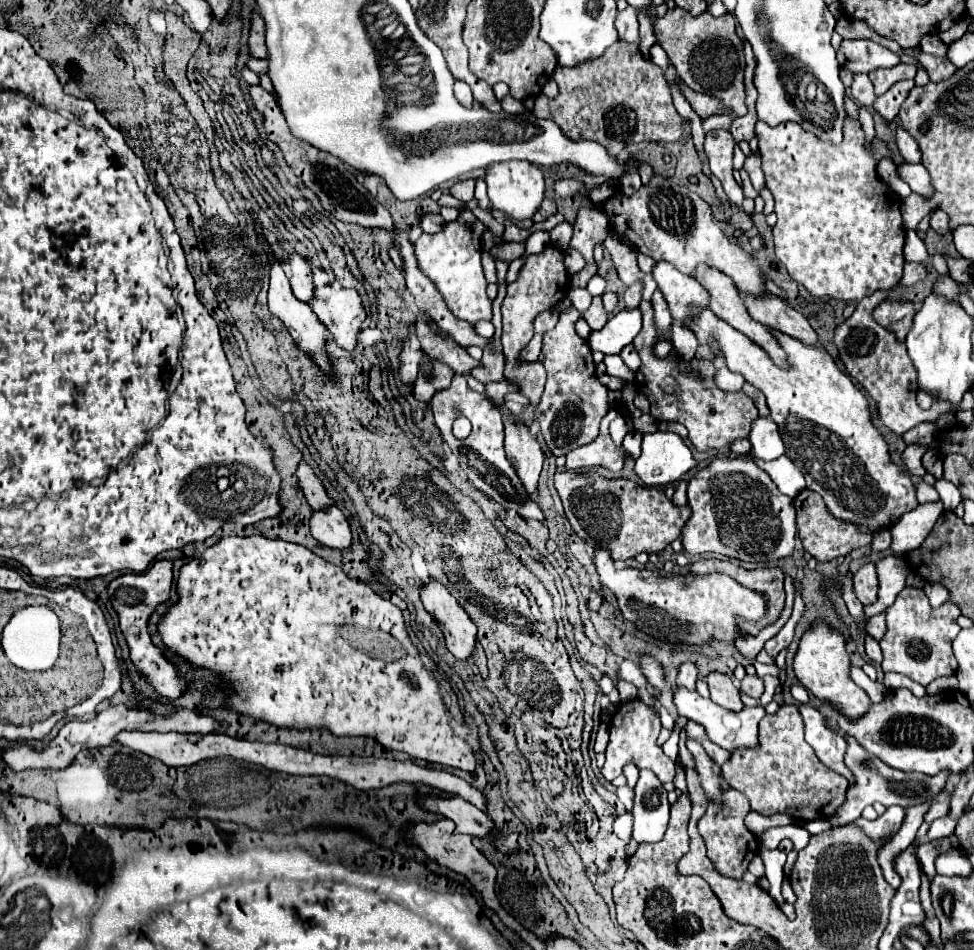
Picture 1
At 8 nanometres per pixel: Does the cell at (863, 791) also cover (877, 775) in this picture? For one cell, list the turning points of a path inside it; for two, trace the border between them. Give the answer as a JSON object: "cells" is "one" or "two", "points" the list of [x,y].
{"cells":"one","points":[[867,790]]}

